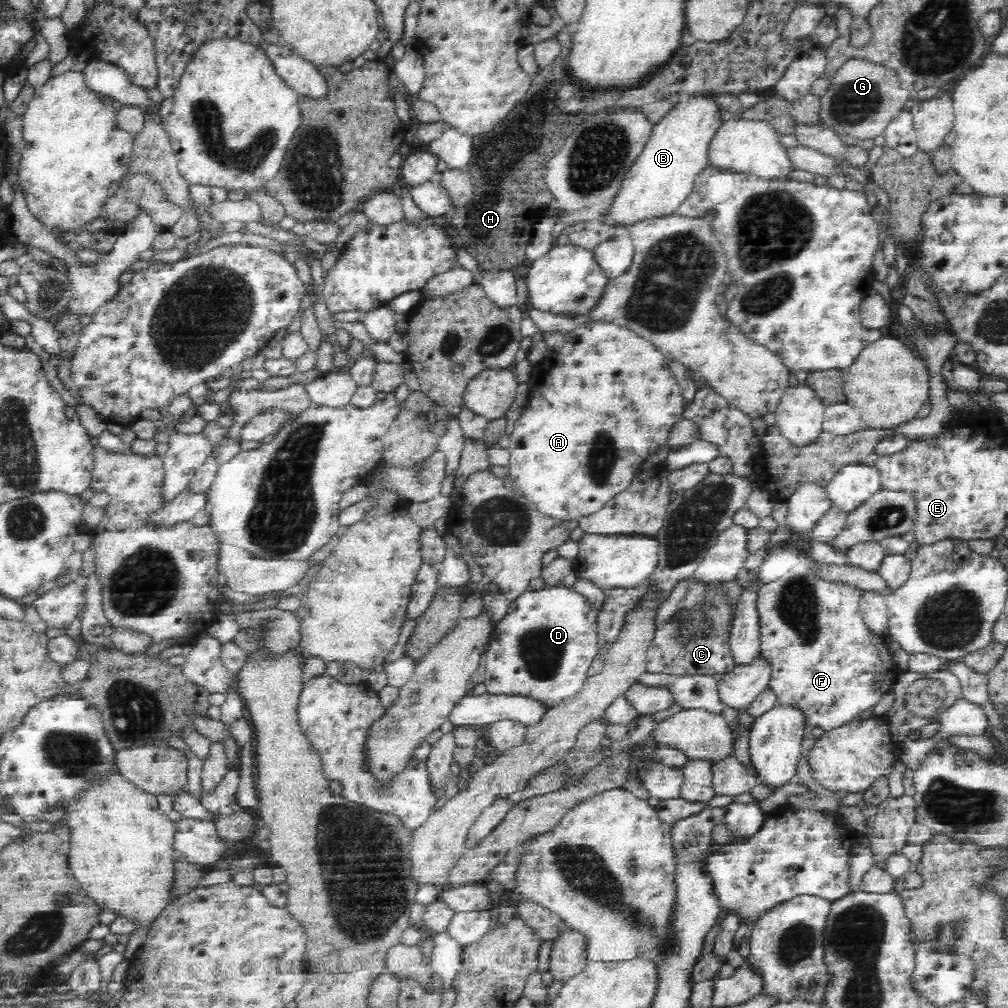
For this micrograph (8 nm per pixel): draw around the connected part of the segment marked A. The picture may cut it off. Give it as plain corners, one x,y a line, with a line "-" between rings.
590,322
565,335
565,341
555,351
545,352
537,365
536,374
529,378
530,398
520,416
515,420
509,443
509,477
514,480
514,490
525,496
541,514
564,521
579,521
604,508
608,500
630,486
632,479
642,470
641,465
658,448
667,444
669,431
682,418
685,404
676,377
661,352
645,338
616,324

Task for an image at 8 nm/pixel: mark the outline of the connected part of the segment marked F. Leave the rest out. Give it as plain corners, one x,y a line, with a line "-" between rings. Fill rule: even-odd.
794,543
776,546
765,554
759,566
756,608
758,609
758,615
760,615
760,655
762,655
764,659
770,659
770,663
772,663
772,678
769,682
769,686
777,697
777,703
788,706
799,706
805,715
805,720
808,725
812,725
813,728
819,727
825,732
829,732
830,730
835,730
844,724
852,722
852,720
859,718
862,712
878,704
884,694
888,694
888,692
892,691
892,686
900,674
900,669
893,661
893,655
888,653
886,638
882,639
874,636
866,628
860,616
859,606
860,598
862,598
863,594
862,589
846,583
817,579
811,573
811,570
809,570
814,560
810,556
805,556
805,554
806,553
798,549
798,545
794,545

